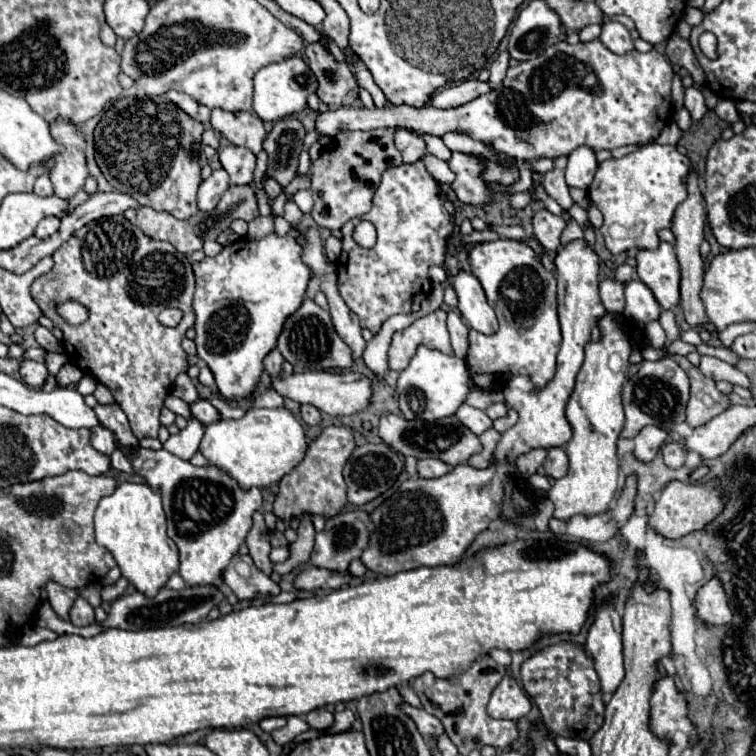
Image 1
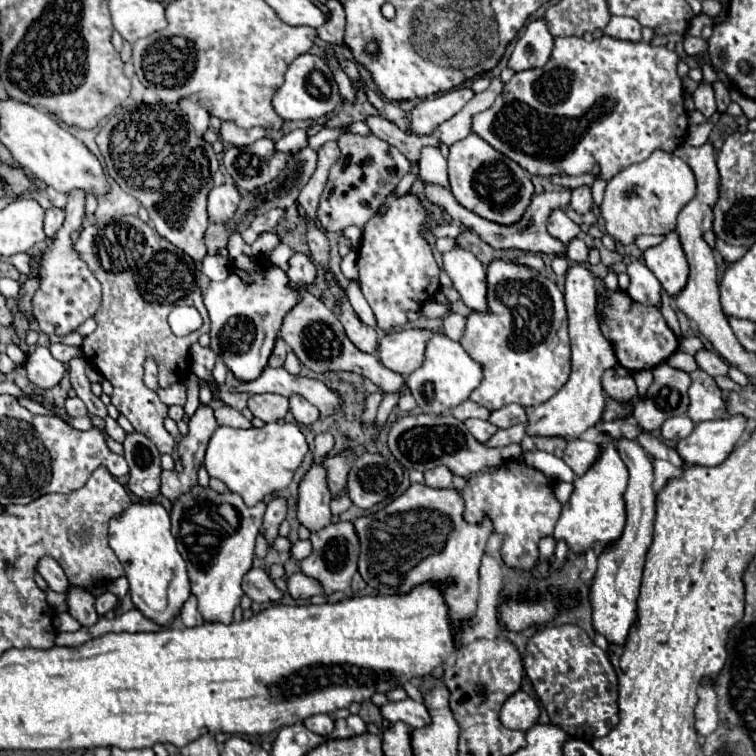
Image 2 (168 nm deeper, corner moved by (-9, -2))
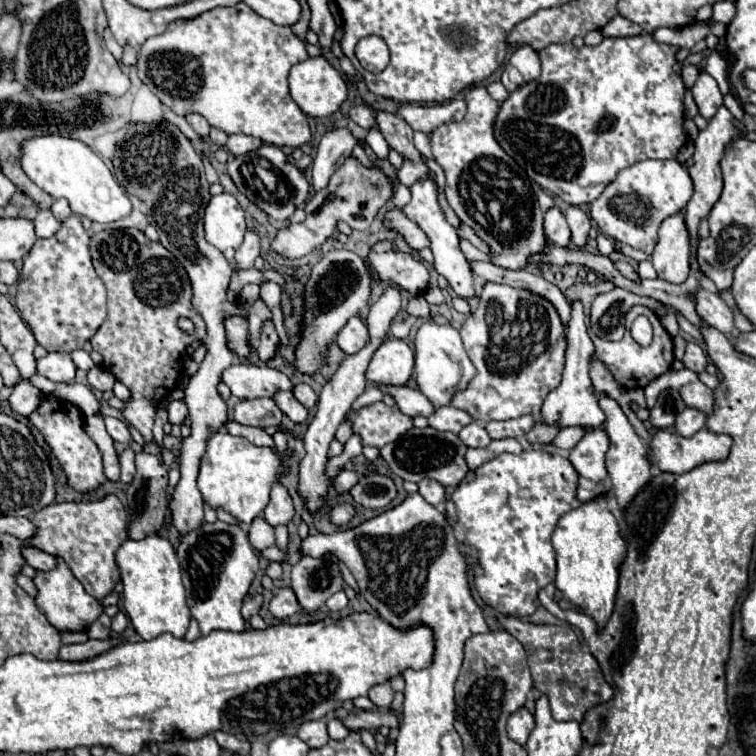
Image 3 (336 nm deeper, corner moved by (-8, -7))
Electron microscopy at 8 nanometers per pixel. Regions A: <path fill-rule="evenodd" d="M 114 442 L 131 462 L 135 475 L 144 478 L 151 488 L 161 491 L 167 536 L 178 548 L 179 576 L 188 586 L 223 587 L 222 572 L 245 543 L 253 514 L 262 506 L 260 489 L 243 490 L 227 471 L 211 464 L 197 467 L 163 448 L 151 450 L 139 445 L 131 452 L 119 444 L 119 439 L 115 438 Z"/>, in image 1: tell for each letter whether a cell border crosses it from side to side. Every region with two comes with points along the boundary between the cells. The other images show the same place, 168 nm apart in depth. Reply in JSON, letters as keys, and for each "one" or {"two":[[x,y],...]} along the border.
{"A":"one"}

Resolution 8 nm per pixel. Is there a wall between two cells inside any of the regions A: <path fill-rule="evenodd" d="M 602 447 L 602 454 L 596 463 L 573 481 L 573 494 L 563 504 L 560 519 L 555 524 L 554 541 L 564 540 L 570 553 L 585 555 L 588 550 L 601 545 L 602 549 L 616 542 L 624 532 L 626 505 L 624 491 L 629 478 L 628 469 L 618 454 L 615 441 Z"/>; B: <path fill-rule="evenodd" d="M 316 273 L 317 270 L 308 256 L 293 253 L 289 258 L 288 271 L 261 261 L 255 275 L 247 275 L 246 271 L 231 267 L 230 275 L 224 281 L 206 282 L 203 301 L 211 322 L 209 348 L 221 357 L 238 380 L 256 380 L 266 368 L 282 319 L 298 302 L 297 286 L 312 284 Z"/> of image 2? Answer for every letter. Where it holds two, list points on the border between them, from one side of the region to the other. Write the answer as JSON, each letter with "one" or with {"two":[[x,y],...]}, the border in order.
{"A":"one","B":"one"}

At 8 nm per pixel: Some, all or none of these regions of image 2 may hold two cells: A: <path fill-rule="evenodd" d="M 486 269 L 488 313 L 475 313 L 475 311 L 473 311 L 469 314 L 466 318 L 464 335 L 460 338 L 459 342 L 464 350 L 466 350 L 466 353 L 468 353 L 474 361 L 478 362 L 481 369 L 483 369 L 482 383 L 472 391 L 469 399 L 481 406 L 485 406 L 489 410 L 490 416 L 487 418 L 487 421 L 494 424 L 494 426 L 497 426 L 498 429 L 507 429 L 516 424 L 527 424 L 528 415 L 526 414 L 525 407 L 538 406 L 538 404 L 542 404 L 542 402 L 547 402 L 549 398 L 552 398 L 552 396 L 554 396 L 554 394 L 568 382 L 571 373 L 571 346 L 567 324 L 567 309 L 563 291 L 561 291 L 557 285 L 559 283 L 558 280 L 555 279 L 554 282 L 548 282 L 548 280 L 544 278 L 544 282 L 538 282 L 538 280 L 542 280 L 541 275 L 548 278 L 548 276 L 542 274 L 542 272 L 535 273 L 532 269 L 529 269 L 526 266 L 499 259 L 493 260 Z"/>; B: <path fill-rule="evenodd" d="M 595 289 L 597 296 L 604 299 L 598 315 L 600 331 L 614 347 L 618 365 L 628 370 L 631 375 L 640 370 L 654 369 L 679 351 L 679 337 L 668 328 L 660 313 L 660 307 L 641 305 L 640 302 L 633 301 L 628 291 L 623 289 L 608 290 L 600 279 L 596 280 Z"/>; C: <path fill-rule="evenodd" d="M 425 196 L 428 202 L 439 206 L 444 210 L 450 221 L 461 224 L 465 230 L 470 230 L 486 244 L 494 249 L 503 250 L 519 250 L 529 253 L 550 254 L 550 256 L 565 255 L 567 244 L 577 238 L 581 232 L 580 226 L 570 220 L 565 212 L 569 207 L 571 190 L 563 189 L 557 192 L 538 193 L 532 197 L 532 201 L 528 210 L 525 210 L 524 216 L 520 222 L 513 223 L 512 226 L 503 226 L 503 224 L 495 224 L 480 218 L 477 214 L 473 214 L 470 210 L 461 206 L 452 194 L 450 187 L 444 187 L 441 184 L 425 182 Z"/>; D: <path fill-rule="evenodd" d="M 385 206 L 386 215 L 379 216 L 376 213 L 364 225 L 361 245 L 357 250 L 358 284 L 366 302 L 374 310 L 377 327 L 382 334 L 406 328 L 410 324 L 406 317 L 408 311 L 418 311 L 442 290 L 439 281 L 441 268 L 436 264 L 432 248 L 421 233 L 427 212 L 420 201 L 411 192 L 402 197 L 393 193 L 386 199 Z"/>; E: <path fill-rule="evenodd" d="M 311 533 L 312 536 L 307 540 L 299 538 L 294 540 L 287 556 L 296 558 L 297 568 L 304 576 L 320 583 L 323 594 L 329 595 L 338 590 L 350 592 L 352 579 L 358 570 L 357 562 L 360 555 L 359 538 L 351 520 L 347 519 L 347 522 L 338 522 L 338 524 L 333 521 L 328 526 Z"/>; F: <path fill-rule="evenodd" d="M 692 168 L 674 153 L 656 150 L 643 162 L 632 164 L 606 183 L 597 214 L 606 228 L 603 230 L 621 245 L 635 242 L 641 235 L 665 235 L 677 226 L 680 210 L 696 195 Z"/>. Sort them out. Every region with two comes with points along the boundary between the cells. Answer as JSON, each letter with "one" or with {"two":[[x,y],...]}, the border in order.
{"A":{"two":[[524,407],[519,403],[512,402],[490,413]]},"B":"one","C":{"two":[[565,208],[556,208],[549,215],[546,222],[546,230],[566,245]]},"D":"one","E":{"two":[[309,538],[312,547],[311,552],[297,563]]},"F":"one"}

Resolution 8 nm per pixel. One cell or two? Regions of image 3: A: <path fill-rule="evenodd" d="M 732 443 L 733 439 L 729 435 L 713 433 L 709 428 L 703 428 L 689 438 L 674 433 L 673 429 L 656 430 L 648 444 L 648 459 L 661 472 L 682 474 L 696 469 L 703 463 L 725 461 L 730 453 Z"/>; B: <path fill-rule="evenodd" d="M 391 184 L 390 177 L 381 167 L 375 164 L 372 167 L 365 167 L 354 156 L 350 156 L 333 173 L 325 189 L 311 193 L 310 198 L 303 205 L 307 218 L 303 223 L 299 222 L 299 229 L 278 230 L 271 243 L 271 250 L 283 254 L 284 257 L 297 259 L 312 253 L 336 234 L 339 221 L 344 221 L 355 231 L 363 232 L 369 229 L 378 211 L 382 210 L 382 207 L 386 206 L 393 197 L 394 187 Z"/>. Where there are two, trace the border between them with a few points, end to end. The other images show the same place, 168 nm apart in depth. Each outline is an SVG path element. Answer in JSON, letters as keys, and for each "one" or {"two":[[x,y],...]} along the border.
{"A":"one","B":"one"}

